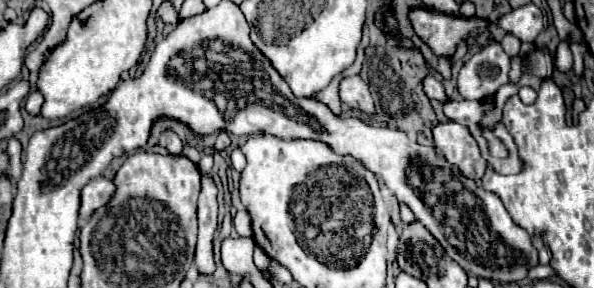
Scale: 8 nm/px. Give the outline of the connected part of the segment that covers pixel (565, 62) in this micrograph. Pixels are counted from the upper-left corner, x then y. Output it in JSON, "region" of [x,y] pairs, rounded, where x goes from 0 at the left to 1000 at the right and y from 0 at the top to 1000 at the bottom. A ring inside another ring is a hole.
{"region":[[[944,139],[941,160],[938,160],[938,201],[934,201],[934,222],[944,250],[955,250],[961,243],[965,229],[965,194],[961,194],[961,146],[958,139]]]}

